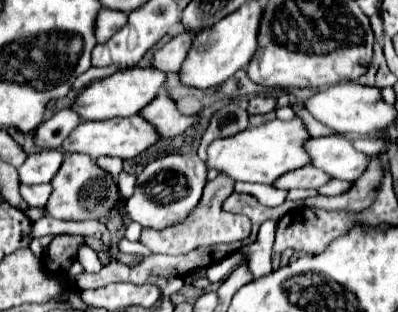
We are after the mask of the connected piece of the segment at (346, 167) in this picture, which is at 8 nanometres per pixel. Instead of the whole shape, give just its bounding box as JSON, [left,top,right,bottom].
[306,136,370,180]

